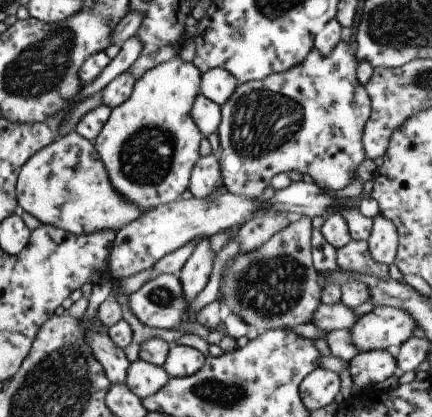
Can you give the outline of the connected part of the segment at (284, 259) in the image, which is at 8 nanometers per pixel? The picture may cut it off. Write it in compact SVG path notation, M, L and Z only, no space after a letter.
M297 216L259 247L248 253L237 254L232 264L222 270L217 302L225 304L230 312L237 314L247 325L255 326L259 333L269 329L291 329L309 323L315 307L320 303L318 298L321 290L316 281L318 271L311 263L311 230L311 219Z

